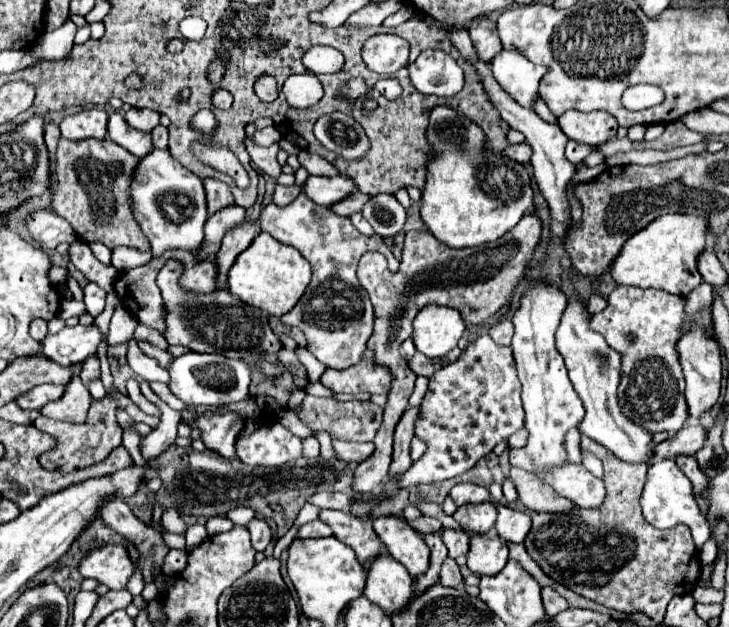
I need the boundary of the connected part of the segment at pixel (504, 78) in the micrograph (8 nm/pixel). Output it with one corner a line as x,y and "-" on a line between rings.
502,50
492,60
492,72
498,84
524,108
532,108
538,96
538,82
546,68
532,64
516,50

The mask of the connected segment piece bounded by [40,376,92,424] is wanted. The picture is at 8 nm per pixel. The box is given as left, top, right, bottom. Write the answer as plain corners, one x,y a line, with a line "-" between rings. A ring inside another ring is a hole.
76,376
76,380
72,380
72,384
66,384
66,392
64,392
62,400
46,404
40,410
40,414
48,416
52,420
66,420
66,422
82,424
88,414
90,402
92,402
92,398
90,398
88,388

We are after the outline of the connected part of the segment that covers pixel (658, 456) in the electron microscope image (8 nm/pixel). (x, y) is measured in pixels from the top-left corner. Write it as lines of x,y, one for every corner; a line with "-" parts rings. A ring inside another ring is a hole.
686,424
678,434
654,446
654,460
674,460
676,456
694,456
706,442
706,430
700,424

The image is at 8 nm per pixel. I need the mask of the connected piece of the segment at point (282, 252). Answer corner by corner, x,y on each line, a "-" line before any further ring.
266,232
258,234
252,244
238,256
236,264
228,272
230,292
246,304
266,310
274,316
284,316
296,306
296,300
304,296
312,278
310,264
292,246
284,246

